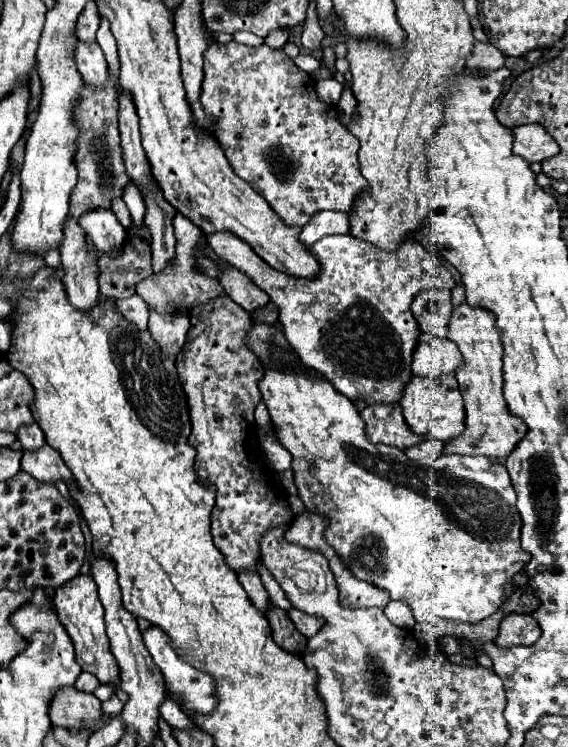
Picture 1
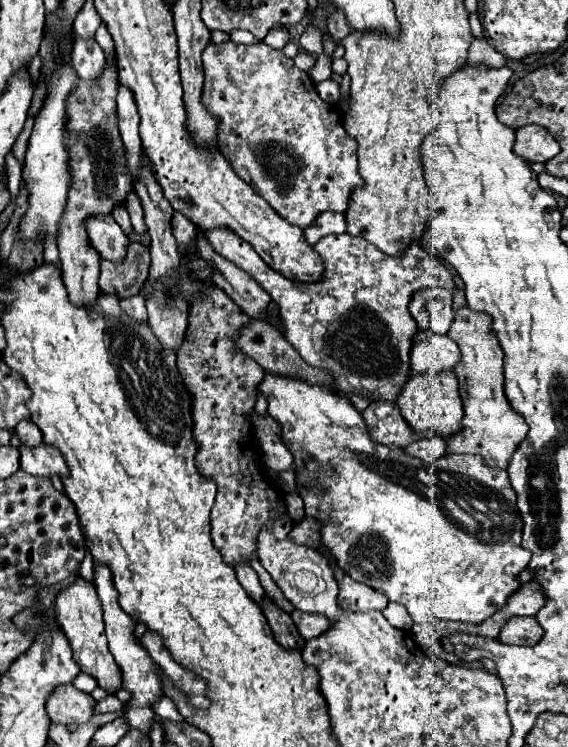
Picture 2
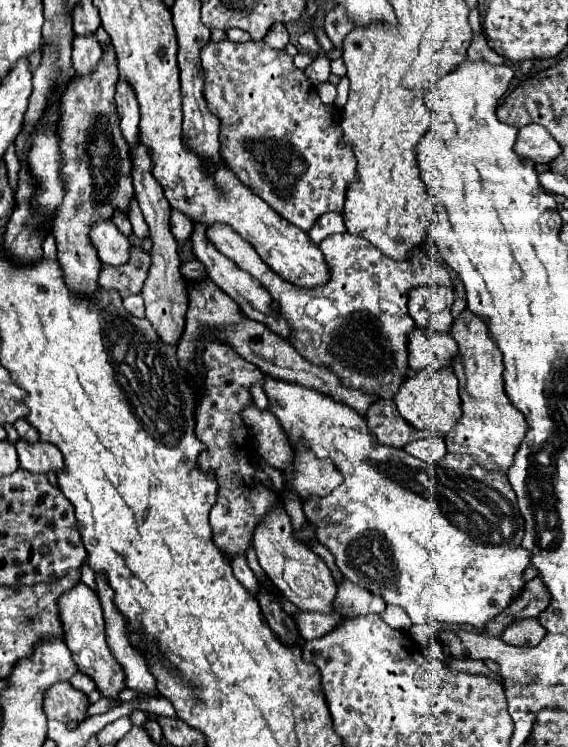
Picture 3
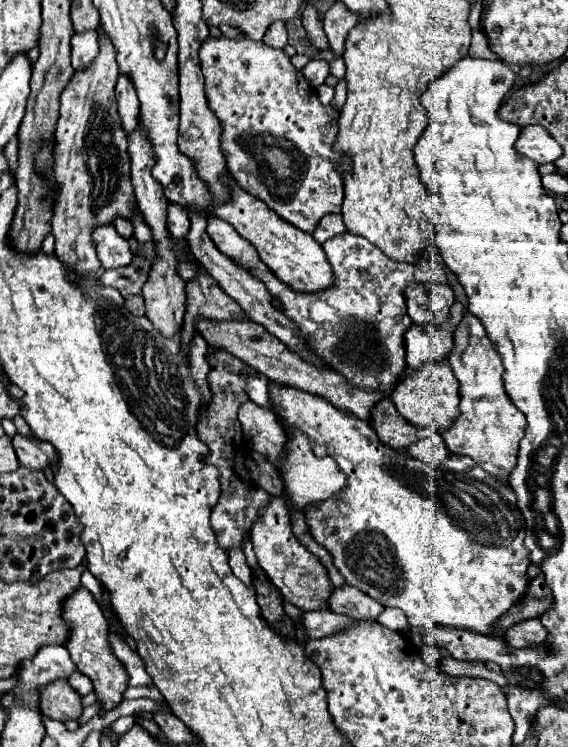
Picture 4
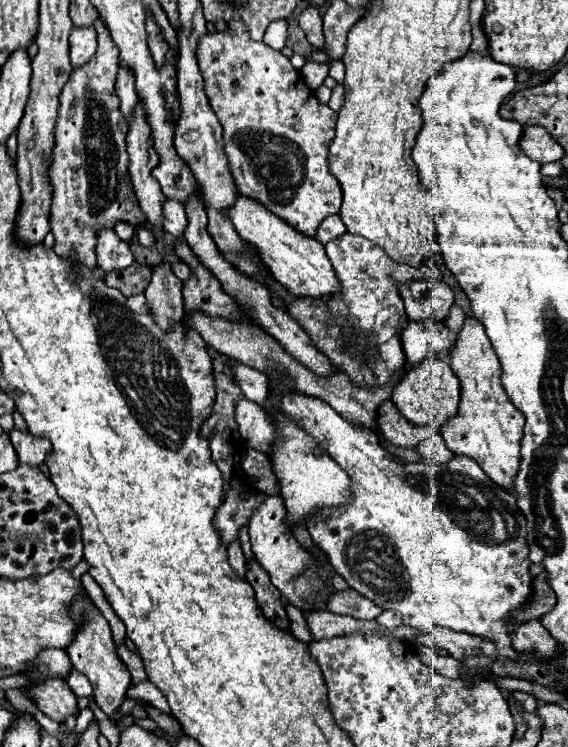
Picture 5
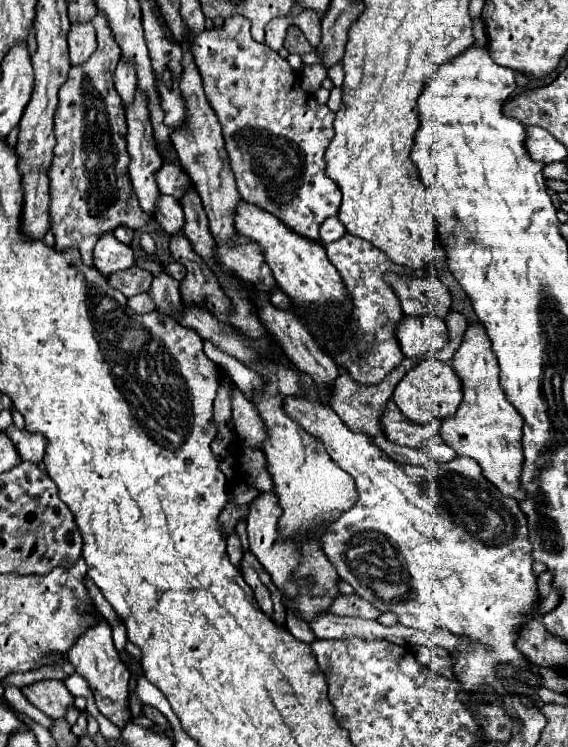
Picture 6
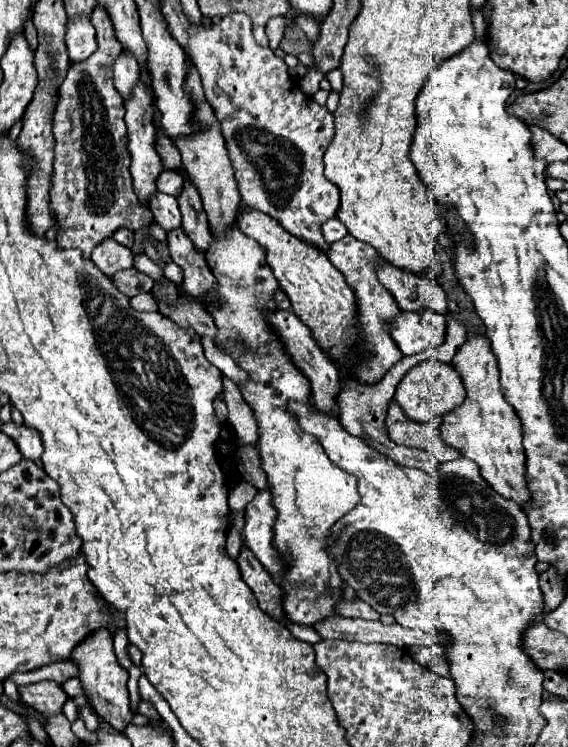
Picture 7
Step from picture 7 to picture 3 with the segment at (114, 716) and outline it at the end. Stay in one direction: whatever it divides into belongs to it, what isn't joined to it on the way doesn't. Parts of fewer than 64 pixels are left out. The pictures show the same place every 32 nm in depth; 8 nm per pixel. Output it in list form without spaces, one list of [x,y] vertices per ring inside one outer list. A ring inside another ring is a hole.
[[[80,582],[78,586],[74,586],[70,592],[66,592],[60,598],[58,606],[60,606],[60,620],[64,624],[64,640],[66,640],[68,650],[72,652],[72,660],[76,662],[78,670],[94,680],[102,698],[118,700],[120,692],[126,688],[126,684],[124,684],[126,676],[124,676],[122,666],[116,662],[116,658],[112,656],[112,652],[108,648],[106,622],[104,622],[102,606],[100,606],[96,592],[92,592],[88,586],[84,586]]]

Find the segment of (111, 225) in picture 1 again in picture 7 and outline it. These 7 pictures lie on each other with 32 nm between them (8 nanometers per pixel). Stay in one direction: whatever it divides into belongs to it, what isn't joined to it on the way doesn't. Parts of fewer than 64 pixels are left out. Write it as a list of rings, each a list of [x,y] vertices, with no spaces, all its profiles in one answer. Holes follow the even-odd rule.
[[[104,240],[104,244],[98,244],[90,258],[106,276],[132,268],[132,250],[120,246],[116,240]]]

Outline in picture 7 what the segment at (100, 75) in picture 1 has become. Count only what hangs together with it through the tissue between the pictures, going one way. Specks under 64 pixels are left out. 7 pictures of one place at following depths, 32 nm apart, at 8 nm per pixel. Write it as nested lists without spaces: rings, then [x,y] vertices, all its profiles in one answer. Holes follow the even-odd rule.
[[[88,16],[68,18],[64,40],[66,40],[66,48],[70,52],[70,60],[72,62],[86,60],[98,48],[96,30],[94,30],[94,26],[92,26]]]

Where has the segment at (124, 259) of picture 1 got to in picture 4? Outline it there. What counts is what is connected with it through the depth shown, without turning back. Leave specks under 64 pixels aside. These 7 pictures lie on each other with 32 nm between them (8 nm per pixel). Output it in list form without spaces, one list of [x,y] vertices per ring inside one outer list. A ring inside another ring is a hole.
[[[134,256],[130,266],[106,270],[100,276],[100,282],[104,286],[112,286],[112,288],[120,290],[120,294],[124,298],[128,298],[132,294],[140,294],[142,292],[142,286],[146,284],[148,274],[150,274],[150,262],[144,256]]]

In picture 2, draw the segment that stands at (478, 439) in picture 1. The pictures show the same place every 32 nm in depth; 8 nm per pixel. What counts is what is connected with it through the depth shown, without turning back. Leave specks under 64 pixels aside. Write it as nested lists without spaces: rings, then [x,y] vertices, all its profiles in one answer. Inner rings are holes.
[[[462,308],[454,314],[448,336],[452,336],[462,354],[460,364],[454,368],[454,372],[460,382],[464,418],[460,422],[460,430],[446,438],[446,452],[482,456],[484,464],[506,470],[518,444],[528,434],[528,424],[518,412],[512,410],[504,396],[502,352],[496,336],[492,336],[492,320],[488,320],[488,316],[482,316],[482,312]]]

